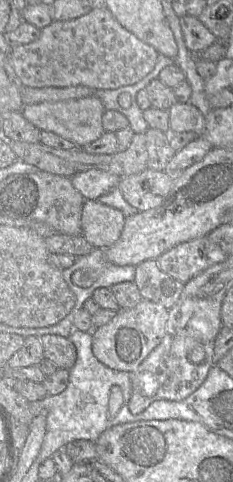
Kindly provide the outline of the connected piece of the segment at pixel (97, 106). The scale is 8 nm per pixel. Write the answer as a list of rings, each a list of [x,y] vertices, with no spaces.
[[[96,96],[58,102],[42,102],[24,105],[21,112],[26,120],[41,131],[53,132],[82,148],[99,139],[105,132],[102,117],[106,109]]]

